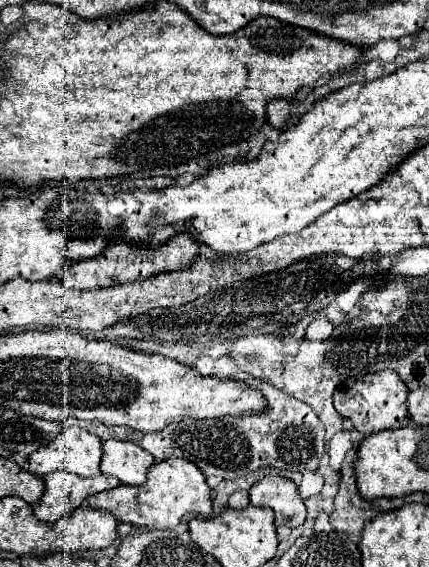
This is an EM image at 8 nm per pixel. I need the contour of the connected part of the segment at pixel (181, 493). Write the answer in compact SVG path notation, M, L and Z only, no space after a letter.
M166 459L154 463L148 469L148 479L142 487L120 485L112 491L90 495L86 501L92 509L104 509L112 513L120 523L148 529L174 529L186 513L196 513L202 517L212 513L212 489L198 467L186 459Z

